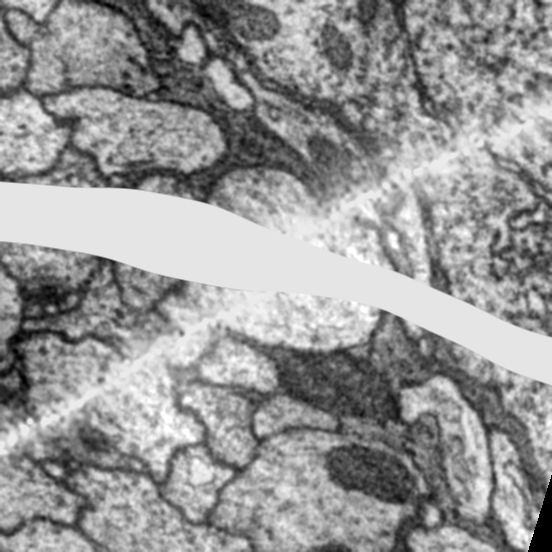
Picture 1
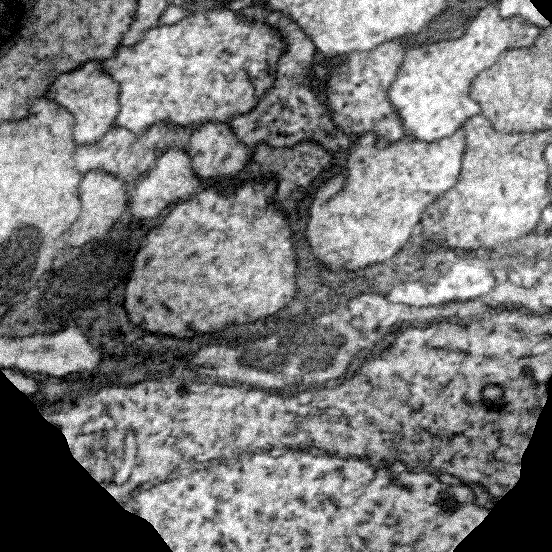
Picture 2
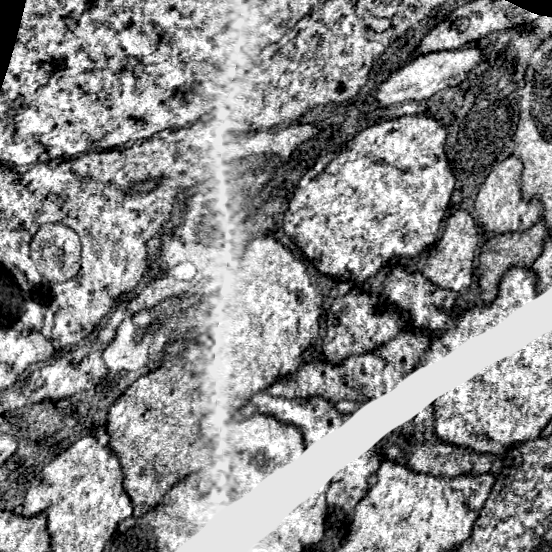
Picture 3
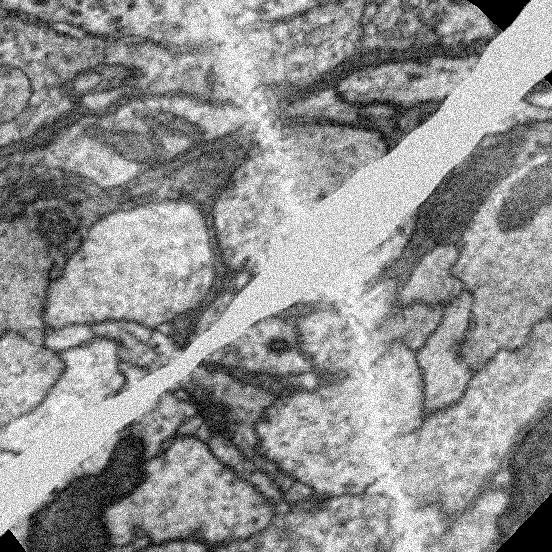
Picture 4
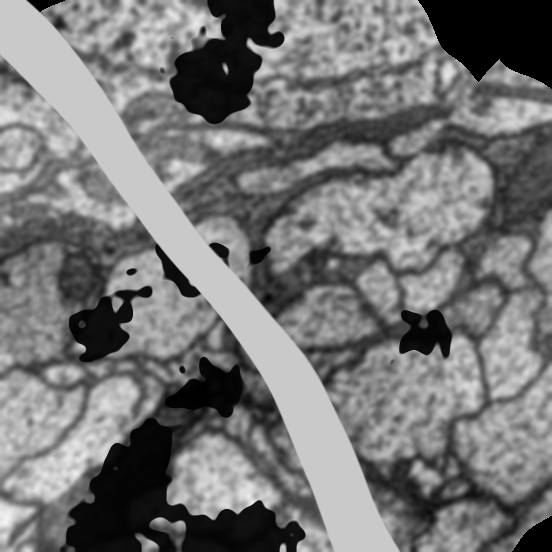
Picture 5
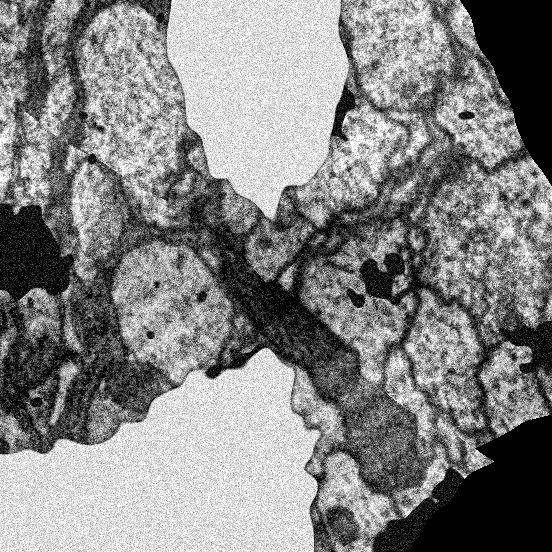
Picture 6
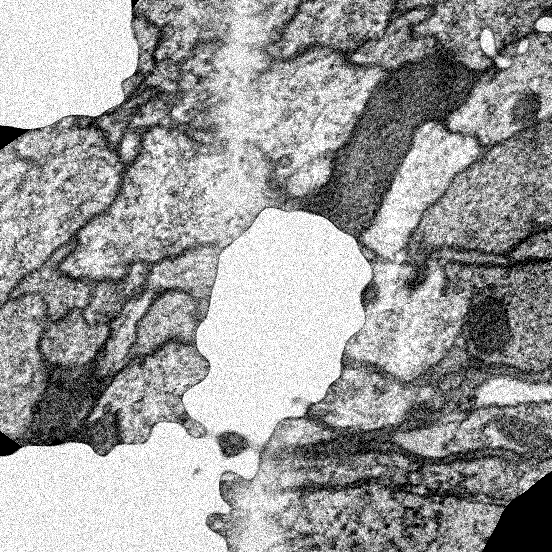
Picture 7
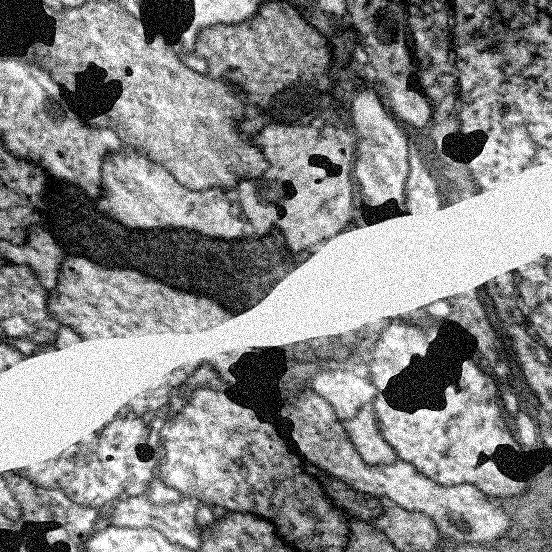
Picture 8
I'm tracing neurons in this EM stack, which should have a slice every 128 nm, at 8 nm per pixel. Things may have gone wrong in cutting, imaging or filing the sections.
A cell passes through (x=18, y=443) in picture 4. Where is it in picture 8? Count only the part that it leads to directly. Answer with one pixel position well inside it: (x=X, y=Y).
(x=136, y=193)

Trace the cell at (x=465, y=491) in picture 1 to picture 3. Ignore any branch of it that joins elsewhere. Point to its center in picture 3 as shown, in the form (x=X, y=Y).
(x=426, y=76)

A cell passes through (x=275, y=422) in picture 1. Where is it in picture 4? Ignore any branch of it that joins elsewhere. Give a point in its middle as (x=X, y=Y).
(x=430, y=279)

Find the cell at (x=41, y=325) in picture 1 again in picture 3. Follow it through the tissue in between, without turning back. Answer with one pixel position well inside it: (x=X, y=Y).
(x=380, y=386)

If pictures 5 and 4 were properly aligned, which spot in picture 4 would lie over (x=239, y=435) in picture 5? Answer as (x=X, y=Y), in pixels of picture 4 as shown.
(x=226, y=428)

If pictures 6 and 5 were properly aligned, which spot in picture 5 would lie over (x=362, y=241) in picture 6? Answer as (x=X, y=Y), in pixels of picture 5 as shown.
(x=281, y=469)

